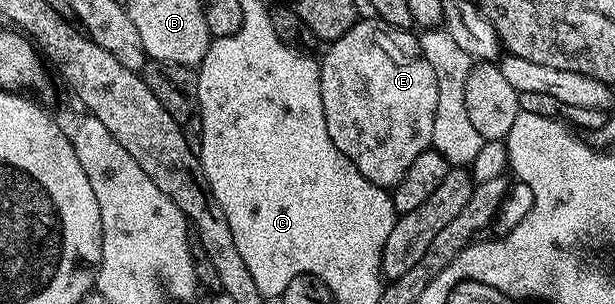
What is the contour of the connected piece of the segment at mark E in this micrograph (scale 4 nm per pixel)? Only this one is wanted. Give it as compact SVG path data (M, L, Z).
M377 18L369 19L359 19L358 23L352 26L352 30L348 30L348 34L327 47L330 49L327 50L326 57L321 57L320 60L320 98L324 102L324 122L328 122L328 134L332 142L336 142L336 150L343 152L356 166L356 170L360 170L360 174L368 178L368 182L390 190L402 181L404 174L408 174L408 166L412 166L412 162L416 162L416 158L420 158L420 154L427 152L432 145L432 130L436 118L436 74L432 71L432 66L428 66L428 58L424 58L418 45L418 36L413 31L388 26L388 22Z

